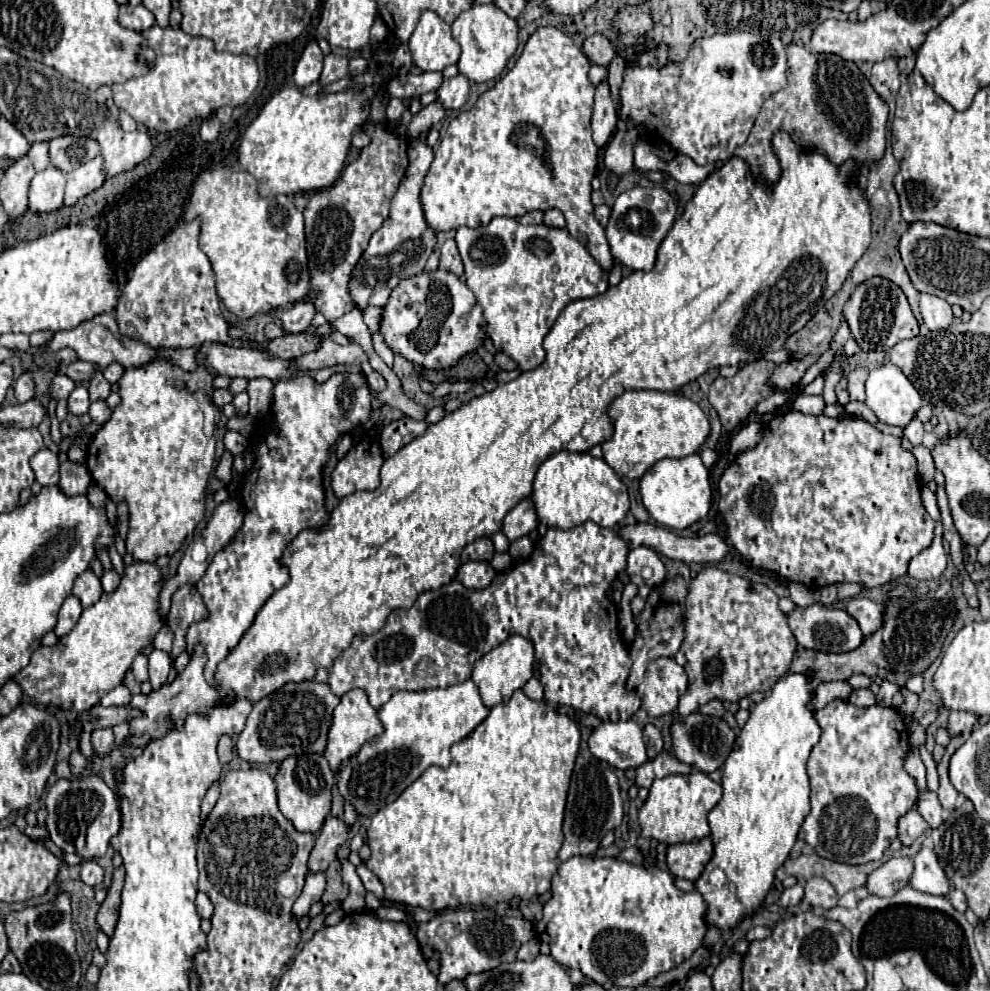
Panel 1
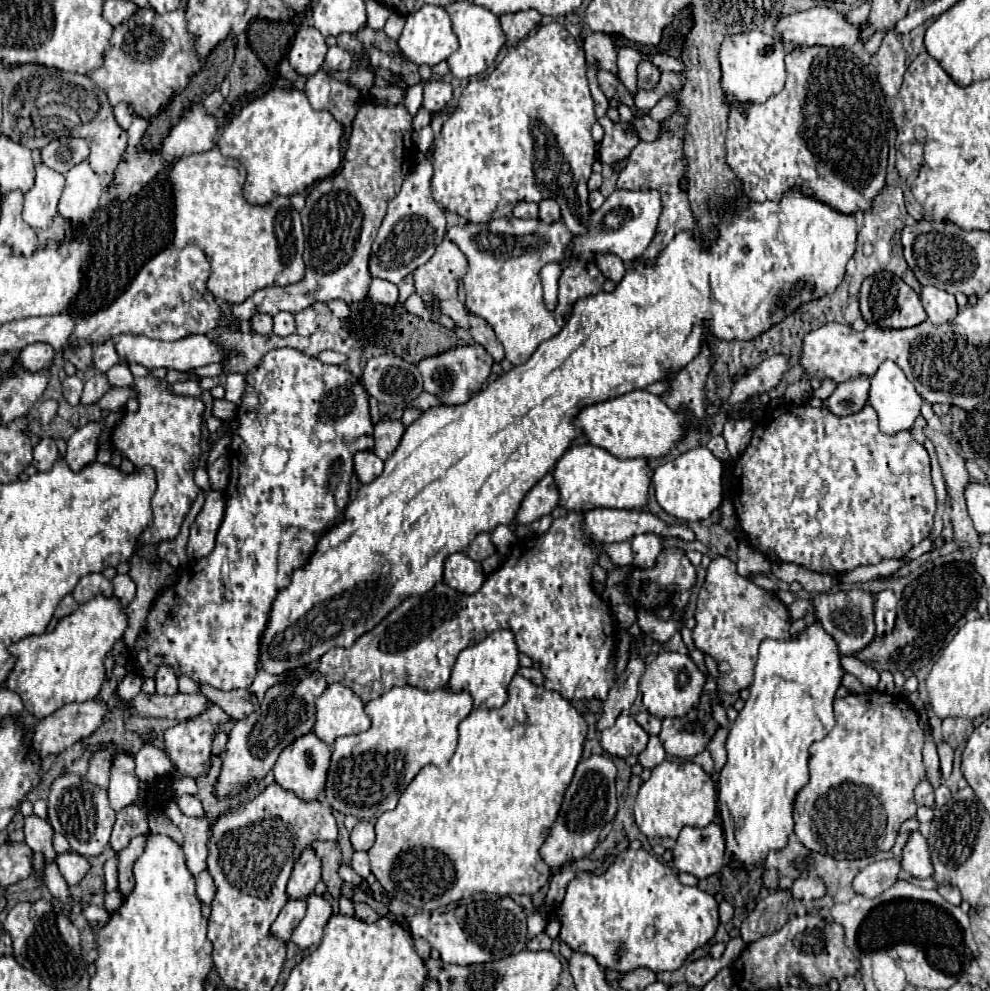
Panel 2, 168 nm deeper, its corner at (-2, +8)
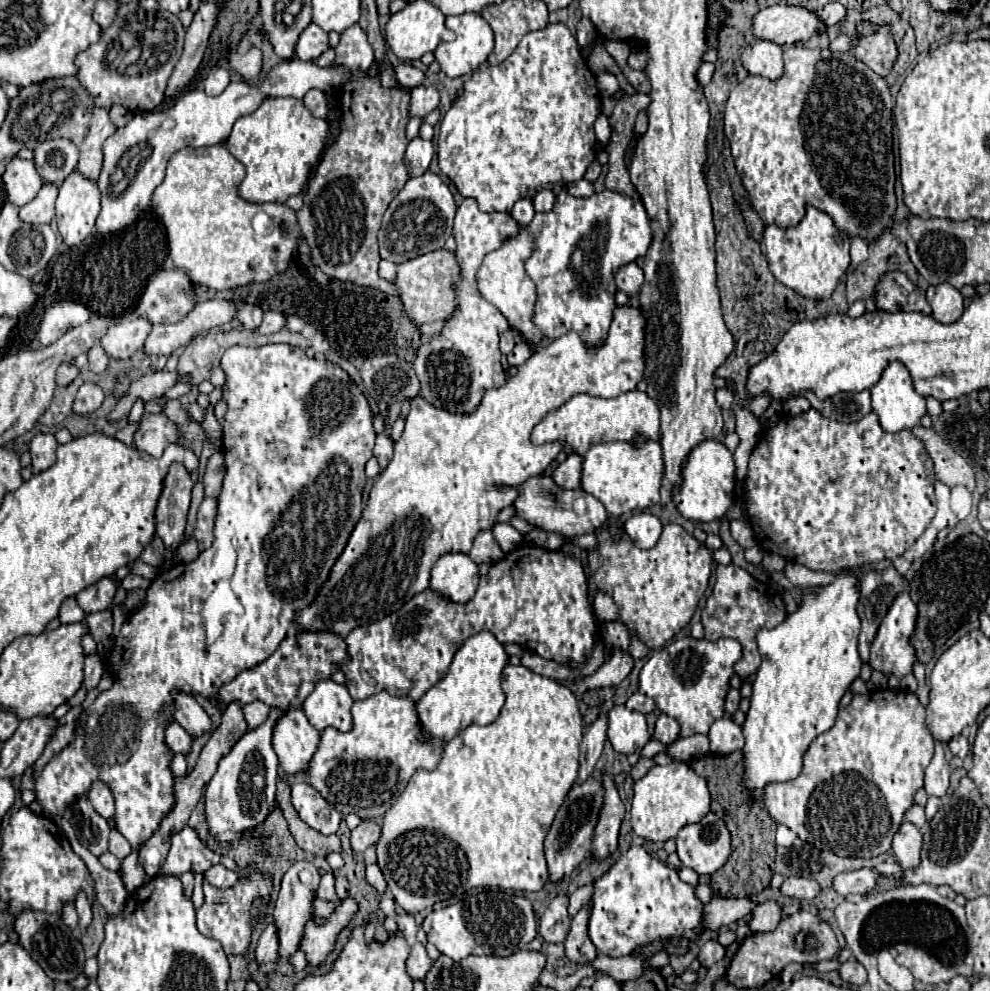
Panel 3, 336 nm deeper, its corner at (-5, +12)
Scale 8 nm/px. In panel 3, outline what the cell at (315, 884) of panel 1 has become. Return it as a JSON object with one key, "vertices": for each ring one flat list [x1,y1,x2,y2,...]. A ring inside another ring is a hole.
{"vertices":[[268,923,268,927,264,929,264,933,260,935,258,943,256,943,256,961,258,963,268,963,268,961,276,961,278,957,278,929,274,923]]}

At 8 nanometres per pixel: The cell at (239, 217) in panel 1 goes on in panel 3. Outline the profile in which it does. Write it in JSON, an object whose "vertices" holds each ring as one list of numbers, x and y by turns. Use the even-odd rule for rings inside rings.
{"vertices":[[212,145,202,149,186,147,174,153,174,157,170,157,168,161,166,177,156,187,152,205,166,227,168,255,174,267,184,267,192,283,198,283,216,291,236,289,248,283,266,283,274,275,284,273,290,267,290,261,294,259,294,255,298,253,300,225,298,225,296,211,284,203,258,205,258,203,244,201,238,195,238,185,242,183,242,179,244,179,244,165,236,161,224,145],[260,211,264,211,270,217,270,227,264,233,256,233,252,227,252,219]]}

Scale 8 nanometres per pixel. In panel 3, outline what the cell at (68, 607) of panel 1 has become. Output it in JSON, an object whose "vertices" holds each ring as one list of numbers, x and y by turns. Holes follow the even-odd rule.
{"vertices":[[68,597,62,601,60,605,60,613,58,619,60,623,74,623,74,621,82,621,86,617,86,613,80,609,80,605,76,603,74,597]]}

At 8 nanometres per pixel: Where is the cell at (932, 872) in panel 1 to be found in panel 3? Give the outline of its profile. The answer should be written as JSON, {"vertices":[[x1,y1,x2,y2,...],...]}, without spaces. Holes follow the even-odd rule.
{"vertices":[[904,821,894,835,892,851,902,869,916,869,920,865,922,851,922,833,908,821]]}

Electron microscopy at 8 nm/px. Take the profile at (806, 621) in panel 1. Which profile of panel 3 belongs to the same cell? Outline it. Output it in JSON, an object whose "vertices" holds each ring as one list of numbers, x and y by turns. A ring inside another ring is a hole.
{"vertices":[[894,567,886,571,870,571,858,581,860,599,856,611,862,621,862,631,858,637,858,651,862,661,868,661,870,645,876,637,878,625,894,597,902,591,902,583,904,579]]}

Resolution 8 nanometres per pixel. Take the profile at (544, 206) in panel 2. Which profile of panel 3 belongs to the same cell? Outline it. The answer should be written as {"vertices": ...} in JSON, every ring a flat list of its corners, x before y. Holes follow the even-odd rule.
{"vertices":[[540,191,534,195,532,203,534,203,534,209,538,213,550,213,552,207,554,207,554,201,556,201,556,195,552,191]]}

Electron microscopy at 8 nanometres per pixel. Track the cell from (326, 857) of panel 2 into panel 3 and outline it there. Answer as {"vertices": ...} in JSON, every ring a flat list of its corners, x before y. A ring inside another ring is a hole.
{"vertices":[[278,779,278,801,280,801,280,807,282,807,284,817,288,821,288,827,290,827,290,833,294,835,298,847,302,847,304,851,318,855,318,857,328,857,330,853,340,851,338,835,322,835,322,833,310,829,296,815,296,811,290,805,290,785,284,779]]}

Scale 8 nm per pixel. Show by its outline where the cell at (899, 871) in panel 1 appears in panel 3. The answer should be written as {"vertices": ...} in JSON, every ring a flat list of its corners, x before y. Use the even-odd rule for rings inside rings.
{"vertices":[[858,869,850,873,840,873,834,879,834,891,840,895,866,895,870,893,880,879,880,873,876,869]]}

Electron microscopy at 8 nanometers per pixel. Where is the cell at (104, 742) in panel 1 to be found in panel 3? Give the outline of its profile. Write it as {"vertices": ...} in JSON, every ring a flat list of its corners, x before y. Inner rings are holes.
{"vertices":[[96,779,88,791,88,799,92,801,94,809,98,813,102,813,102,817,106,817,106,819,114,817,114,797,112,797,108,783]]}

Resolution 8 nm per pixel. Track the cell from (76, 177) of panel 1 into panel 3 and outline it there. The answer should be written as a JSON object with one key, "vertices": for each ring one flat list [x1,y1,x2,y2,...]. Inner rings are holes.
{"vertices":[[72,171,56,199,58,231,68,247,80,245,94,233,96,217,100,213,100,189,96,181,84,177,80,171]]}

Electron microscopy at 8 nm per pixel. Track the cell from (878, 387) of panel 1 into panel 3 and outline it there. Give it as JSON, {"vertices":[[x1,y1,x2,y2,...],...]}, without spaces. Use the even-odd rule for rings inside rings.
{"vertices":[[900,361,888,363,880,381,870,389,870,393,872,393,872,409,878,413,880,425,882,425,882,429,886,429,890,433,898,433,902,429,912,429,912,427,920,425,920,419,926,415,924,397,920,393,916,393,910,371]]}

